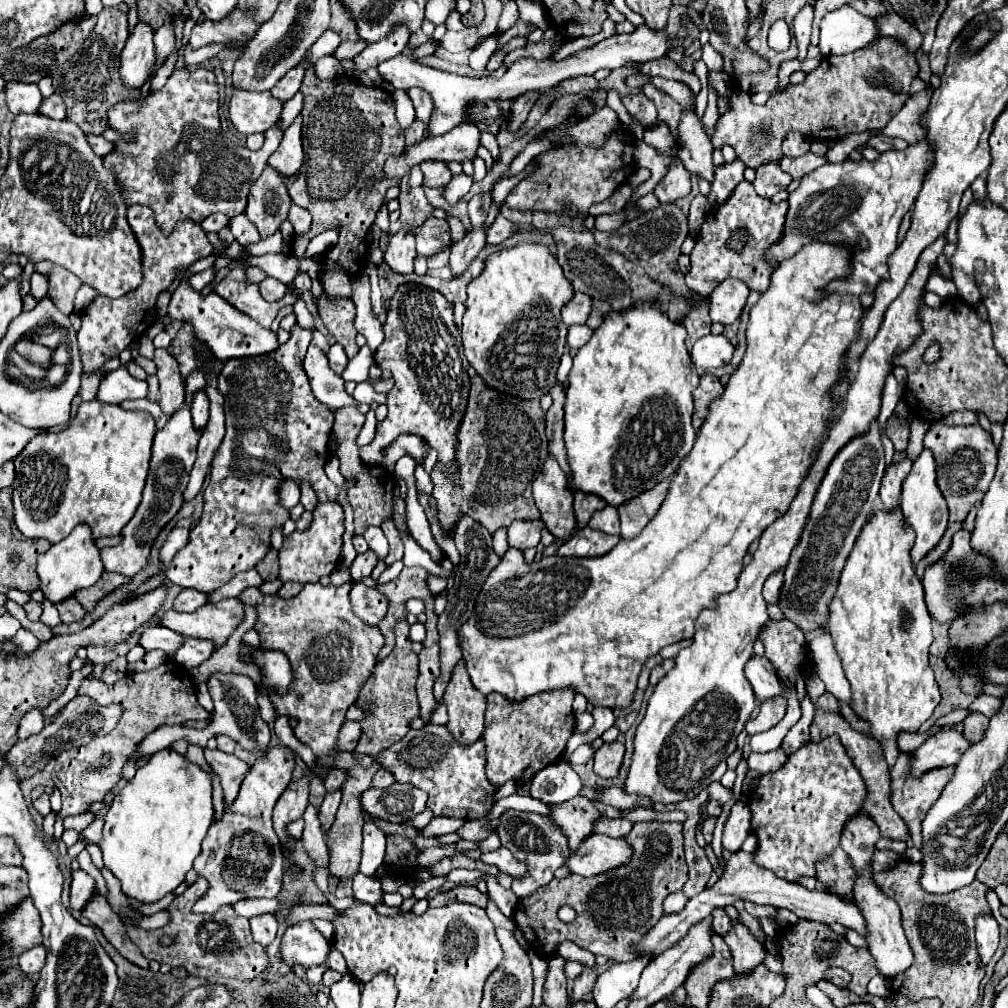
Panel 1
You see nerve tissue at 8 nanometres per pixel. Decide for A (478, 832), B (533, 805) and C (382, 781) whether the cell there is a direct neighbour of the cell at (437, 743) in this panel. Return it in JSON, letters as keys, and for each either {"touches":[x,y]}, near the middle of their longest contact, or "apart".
{"A":{"touches":[476,818]},"B":{"touches":[491,809]},"C":{"touches":[389,772]}}

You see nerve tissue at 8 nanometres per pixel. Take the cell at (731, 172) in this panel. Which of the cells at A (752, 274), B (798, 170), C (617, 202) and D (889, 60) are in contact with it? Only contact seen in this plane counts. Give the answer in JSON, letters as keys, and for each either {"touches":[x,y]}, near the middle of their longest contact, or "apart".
{"A":{"touches":[730,193]},"B":"apart","C":"apart","D":{"touches":[741,161]}}

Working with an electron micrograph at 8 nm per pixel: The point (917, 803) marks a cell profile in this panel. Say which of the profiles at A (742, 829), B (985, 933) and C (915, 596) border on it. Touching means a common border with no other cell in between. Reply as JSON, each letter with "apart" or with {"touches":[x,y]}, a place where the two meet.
{"A":"apart","B":"apart","C":{"touches":[896,760]}}

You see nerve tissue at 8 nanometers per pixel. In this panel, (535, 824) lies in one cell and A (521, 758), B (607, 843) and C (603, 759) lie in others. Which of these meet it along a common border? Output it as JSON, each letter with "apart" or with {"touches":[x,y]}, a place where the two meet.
{"A":"apart","B":{"touches":[567,857]},"C":"apart"}

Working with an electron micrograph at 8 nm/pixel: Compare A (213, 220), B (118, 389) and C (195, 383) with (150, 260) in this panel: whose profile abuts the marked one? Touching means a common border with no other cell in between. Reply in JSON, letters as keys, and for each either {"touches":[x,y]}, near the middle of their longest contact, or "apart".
{"A":{"touches":[203,228]},"B":{"touches":[124,349]},"C":"apart"}

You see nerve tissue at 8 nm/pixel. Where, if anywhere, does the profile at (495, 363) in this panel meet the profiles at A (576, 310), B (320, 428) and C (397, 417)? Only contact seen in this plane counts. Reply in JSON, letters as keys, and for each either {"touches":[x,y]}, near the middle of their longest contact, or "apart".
{"A":{"touches":[562,309]},"B":"apart","C":{"touches":[463,346]}}

